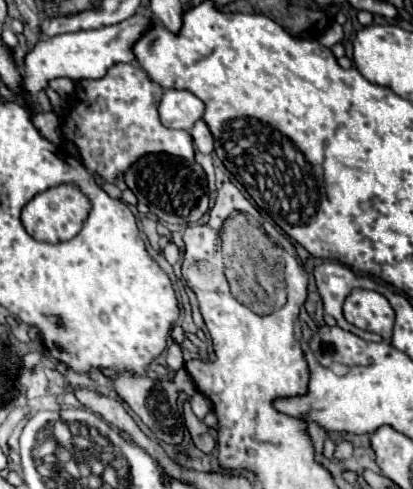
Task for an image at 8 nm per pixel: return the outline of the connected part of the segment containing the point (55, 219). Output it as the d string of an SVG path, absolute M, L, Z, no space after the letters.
M65 184L65 186L55 186L53 190L37 194L37 198L33 198L23 208L21 222L33 238L37 238L41 242L57 244L57 242L65 242L65 240L77 236L87 214L89 214L89 200L85 198L85 194L81 194L75 186Z

